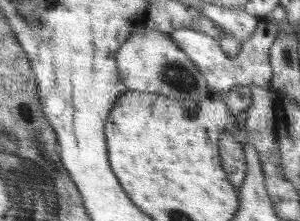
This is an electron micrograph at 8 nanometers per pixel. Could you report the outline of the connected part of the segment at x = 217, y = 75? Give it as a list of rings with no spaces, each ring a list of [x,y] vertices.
[[[260,21],[256,30],[248,40],[241,43],[240,53],[236,56],[228,56],[220,46],[220,42],[213,36],[191,27],[174,29],[169,36],[177,44],[177,47],[186,53],[206,79],[212,93],[231,95],[235,87],[258,85],[269,87],[272,83],[272,69],[269,62],[269,50],[274,39],[283,28],[271,21]]]

